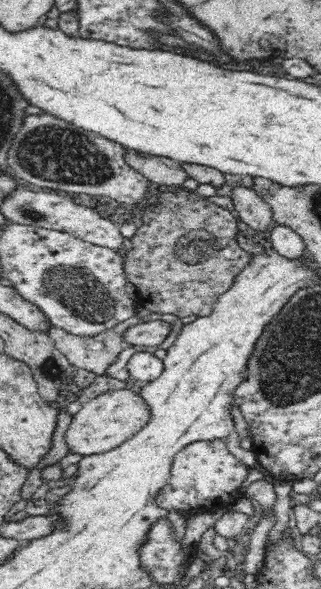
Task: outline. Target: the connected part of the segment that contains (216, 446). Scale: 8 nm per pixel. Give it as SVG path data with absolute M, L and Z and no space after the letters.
M215 439L188 444L175 455L170 473L169 484L159 491L155 504L167 513L177 512L187 525L194 517L207 512L207 508L223 510L223 506L237 502L242 497L249 467L231 455L225 440Z

